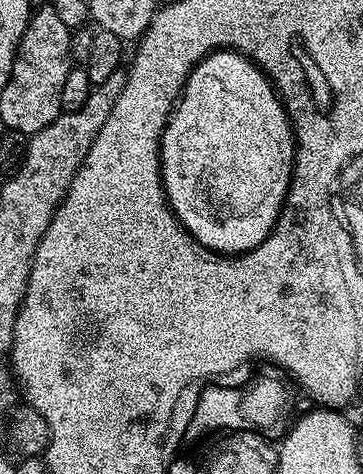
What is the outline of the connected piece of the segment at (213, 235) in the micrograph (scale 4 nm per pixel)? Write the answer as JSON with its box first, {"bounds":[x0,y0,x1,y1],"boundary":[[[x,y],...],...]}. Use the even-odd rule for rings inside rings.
{"bounds":[160,51,295,255],"boundary":[[[217,51],[208,54],[189,75],[188,83],[182,90],[182,96],[172,116],[168,118],[164,136],[160,138],[160,172],[164,182],[164,191],[168,195],[168,203],[172,206],[176,220],[192,234],[194,241],[217,255],[239,255],[255,251],[264,240],[272,236],[276,222],[279,221],[281,212],[285,208],[288,186],[294,180],[295,151],[294,126],[288,120],[283,100],[278,96],[277,90],[268,80],[264,70],[249,58],[235,51]]]}

